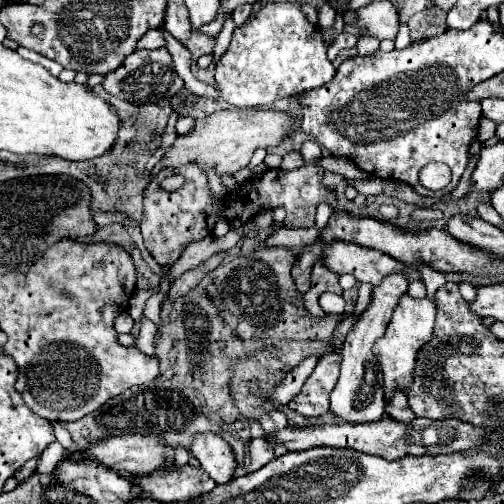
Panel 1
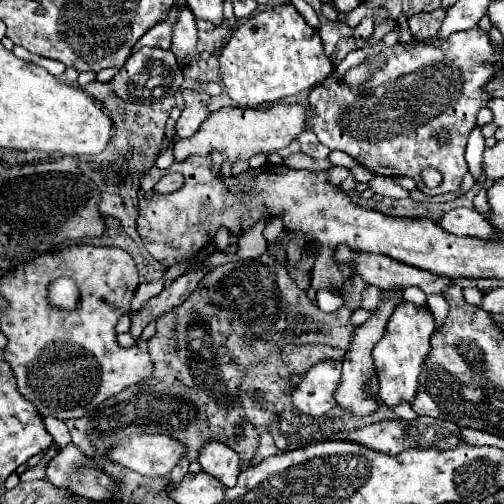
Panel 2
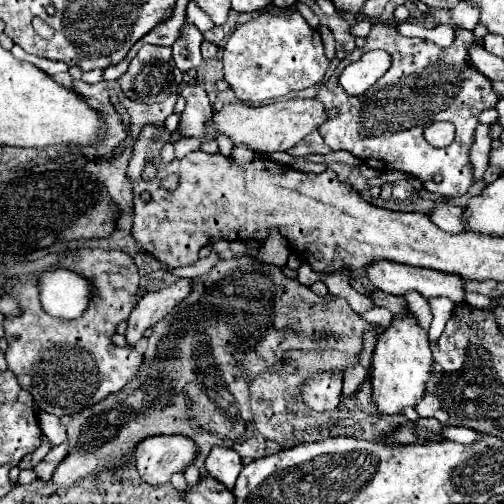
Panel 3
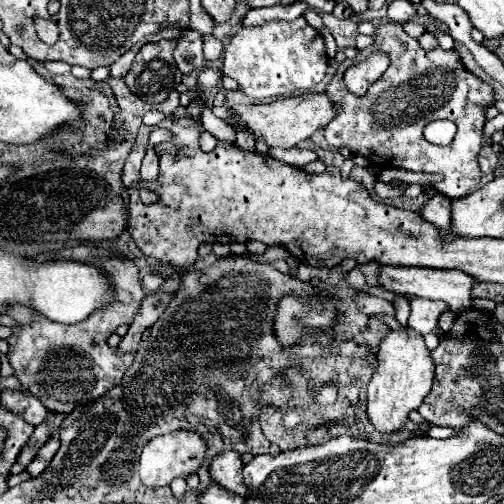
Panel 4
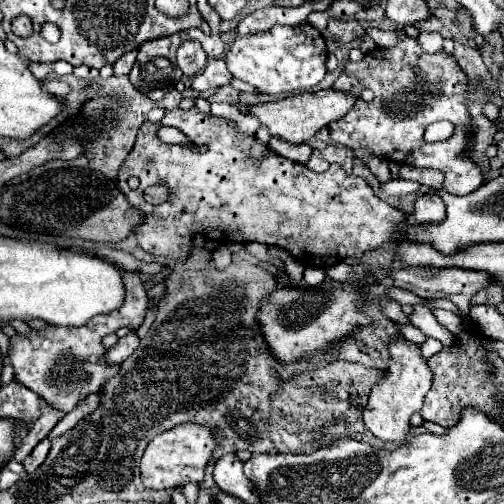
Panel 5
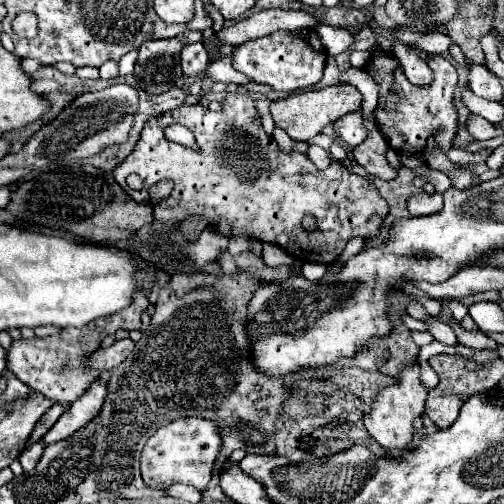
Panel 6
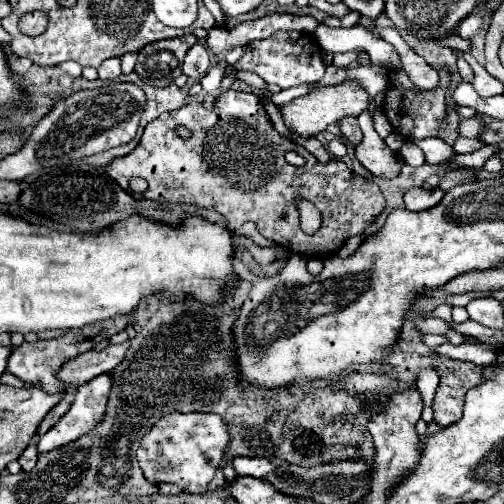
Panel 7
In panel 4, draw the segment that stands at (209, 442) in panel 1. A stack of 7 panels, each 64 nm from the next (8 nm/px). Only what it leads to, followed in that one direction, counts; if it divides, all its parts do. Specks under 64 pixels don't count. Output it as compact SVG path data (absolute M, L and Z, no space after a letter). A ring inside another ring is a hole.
M222 452L218 454L214 460L212 460L212 466L210 466L210 476L216 484L220 484L222 488L238 494L238 496L244 496L248 498L248 490L244 486L244 480L242 480L242 460L240 460L240 454L238 452Z

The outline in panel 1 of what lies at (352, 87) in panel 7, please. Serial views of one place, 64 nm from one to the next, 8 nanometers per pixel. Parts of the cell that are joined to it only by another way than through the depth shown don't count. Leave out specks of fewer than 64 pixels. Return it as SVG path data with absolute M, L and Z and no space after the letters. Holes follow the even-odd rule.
M232 108L220 110L196 122L194 130L186 136L178 136L174 146L166 152L166 168L176 168L188 162L198 162L202 170L214 168L220 176L224 172L234 174L236 170L248 166L252 154L258 148L274 148L284 142L294 126L294 118L278 110L252 110L252 108Z

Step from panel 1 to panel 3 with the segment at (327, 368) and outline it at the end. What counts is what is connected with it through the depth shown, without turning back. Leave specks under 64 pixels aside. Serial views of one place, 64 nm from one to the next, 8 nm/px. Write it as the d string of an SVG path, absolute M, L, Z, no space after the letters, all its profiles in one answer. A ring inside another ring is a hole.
M320 372L304 384L302 398L310 410L324 412L334 410L338 406L340 392L342 392L342 376Z

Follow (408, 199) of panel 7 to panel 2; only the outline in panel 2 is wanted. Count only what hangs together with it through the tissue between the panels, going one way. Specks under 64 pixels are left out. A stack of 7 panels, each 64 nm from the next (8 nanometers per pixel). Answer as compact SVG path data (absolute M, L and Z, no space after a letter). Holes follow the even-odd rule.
M454 208L440 216L438 226L456 236L476 236L484 240L498 238L496 230L488 226L488 222L474 208Z

